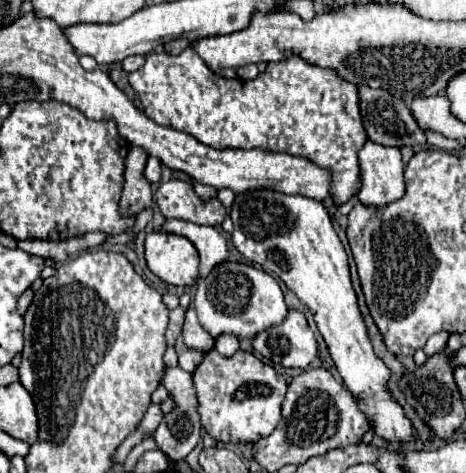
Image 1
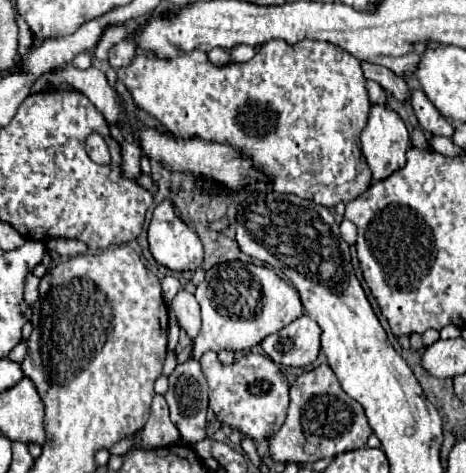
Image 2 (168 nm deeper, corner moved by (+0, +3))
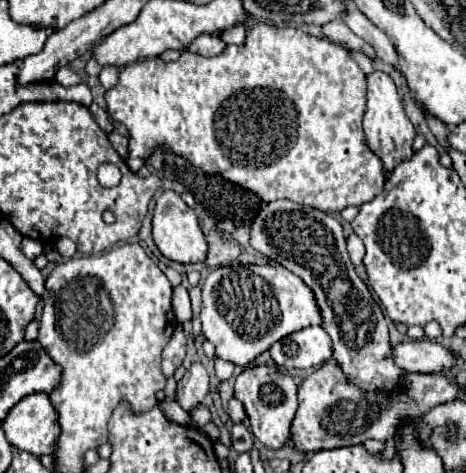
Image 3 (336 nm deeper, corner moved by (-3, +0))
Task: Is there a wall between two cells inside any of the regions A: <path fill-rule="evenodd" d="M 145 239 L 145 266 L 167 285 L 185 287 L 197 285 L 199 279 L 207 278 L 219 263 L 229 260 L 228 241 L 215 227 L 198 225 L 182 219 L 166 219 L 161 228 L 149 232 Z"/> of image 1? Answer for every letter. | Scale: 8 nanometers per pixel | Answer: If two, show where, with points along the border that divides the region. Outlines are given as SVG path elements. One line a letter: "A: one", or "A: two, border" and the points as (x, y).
A: two, border (159, 230), (184, 236), (194, 246), (199, 259), (197, 269), (200, 278)

